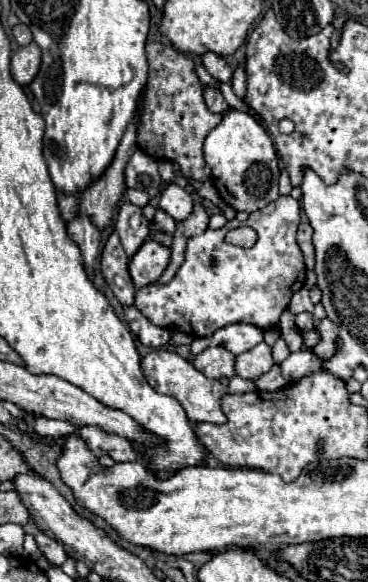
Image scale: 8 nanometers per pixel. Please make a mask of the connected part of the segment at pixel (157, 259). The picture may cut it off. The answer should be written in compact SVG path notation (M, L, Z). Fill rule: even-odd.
M148 239L130 259L130 275L134 279L134 285L144 287L158 281L168 263L170 263L170 247L154 239Z

